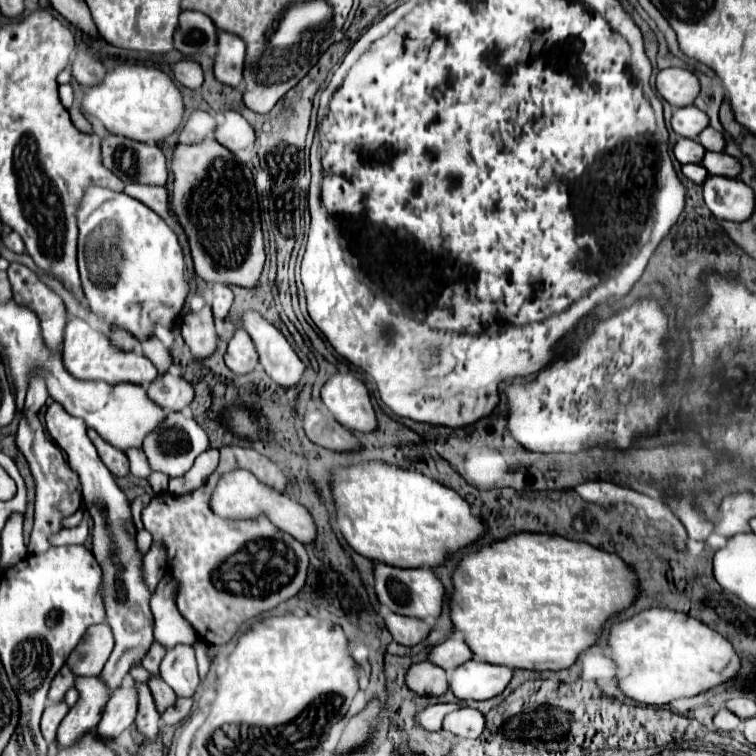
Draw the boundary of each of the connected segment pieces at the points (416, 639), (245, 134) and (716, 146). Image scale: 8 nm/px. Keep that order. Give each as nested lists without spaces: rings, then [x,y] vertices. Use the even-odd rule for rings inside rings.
[[[396,613],[386,615],[384,621],[386,621],[386,627],[390,629],[394,641],[400,645],[406,645],[406,647],[418,645],[424,637],[428,637],[428,633],[432,629],[430,623],[426,623],[422,619],[412,619],[412,617],[396,615]]]
[[[226,111],[224,121],[216,129],[216,141],[220,141],[224,147],[236,153],[254,145],[256,135],[252,125],[238,111]]]
[[[706,127],[706,129],[700,133],[698,141],[706,147],[706,151],[724,151],[724,147],[726,147],[726,141],[724,141],[722,133],[718,133],[718,131],[712,129],[712,127]]]

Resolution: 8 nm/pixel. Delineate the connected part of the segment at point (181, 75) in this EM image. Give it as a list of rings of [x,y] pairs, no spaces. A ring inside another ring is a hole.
[[[180,61],[180,63],[176,63],[174,77],[176,77],[176,81],[180,81],[188,89],[198,89],[202,85],[202,81],[204,81],[202,67],[196,61]]]

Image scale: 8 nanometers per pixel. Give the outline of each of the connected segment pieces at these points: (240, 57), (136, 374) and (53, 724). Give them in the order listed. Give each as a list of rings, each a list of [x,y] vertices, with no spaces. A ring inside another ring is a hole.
[[[218,31],[218,53],[214,59],[214,77],[230,87],[242,83],[246,45],[238,35]]]
[[[72,317],[66,323],[64,343],[62,343],[62,363],[72,377],[82,381],[136,383],[136,385],[148,387],[158,377],[158,371],[150,359],[136,353],[122,353],[120,349],[110,345],[110,339],[106,335],[102,335],[98,329],[90,327],[86,321],[78,317]]]
[[[64,701],[48,705],[42,713],[42,735],[44,739],[50,743],[52,739],[56,739],[56,729],[60,725],[60,721],[64,719],[64,715],[68,713],[68,705]]]

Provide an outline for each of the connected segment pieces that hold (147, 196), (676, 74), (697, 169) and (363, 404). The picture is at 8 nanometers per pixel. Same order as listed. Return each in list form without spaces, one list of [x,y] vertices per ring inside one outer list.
[[[130,183],[124,189],[130,197],[142,201],[148,205],[154,213],[158,213],[162,219],[170,217],[170,203],[168,203],[168,191],[166,187],[152,187],[152,185],[140,185],[140,183]]]
[[[662,69],[656,77],[656,89],[672,107],[688,107],[698,97],[700,83],[688,69]]]
[[[682,165],[682,173],[684,173],[690,181],[694,181],[694,183],[698,183],[698,185],[702,185],[704,179],[708,177],[708,171],[706,171],[702,165]]]
[[[336,373],[322,389],[322,401],[334,419],[350,431],[370,433],[376,429],[376,413],[368,389],[350,373]]]

